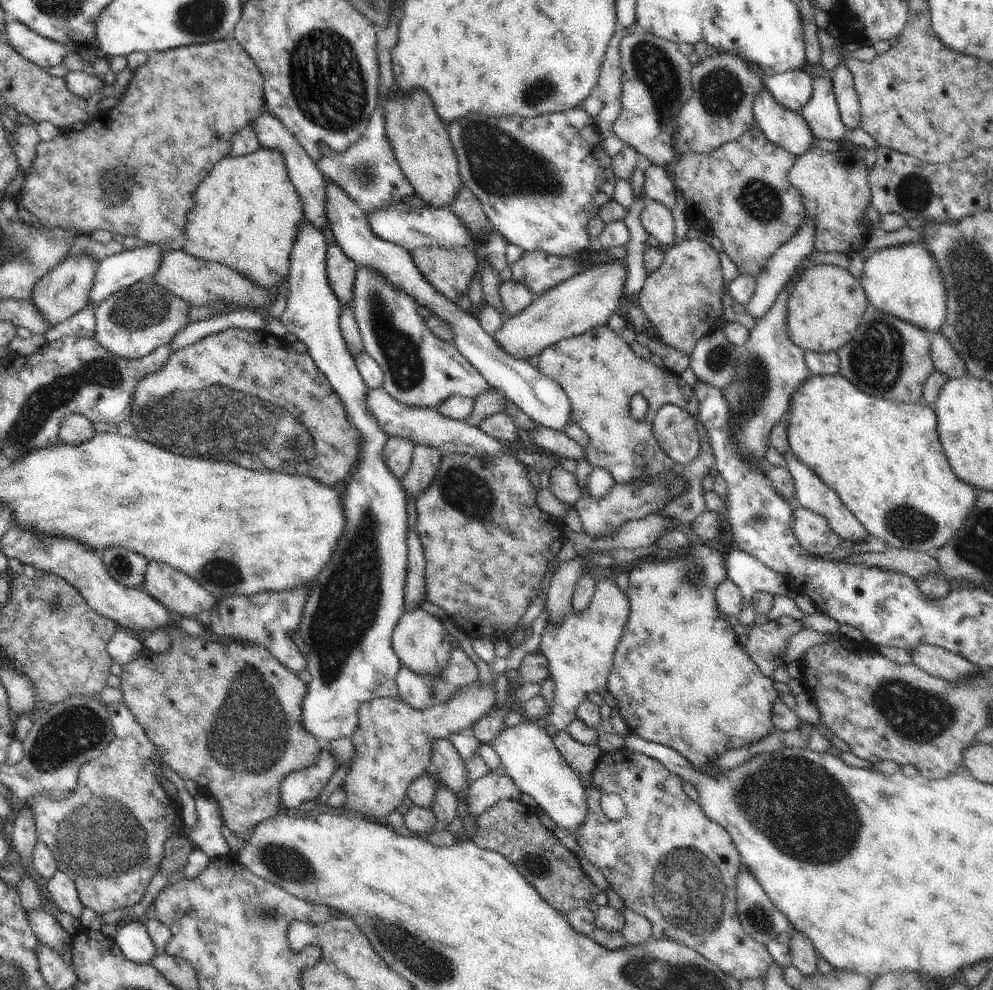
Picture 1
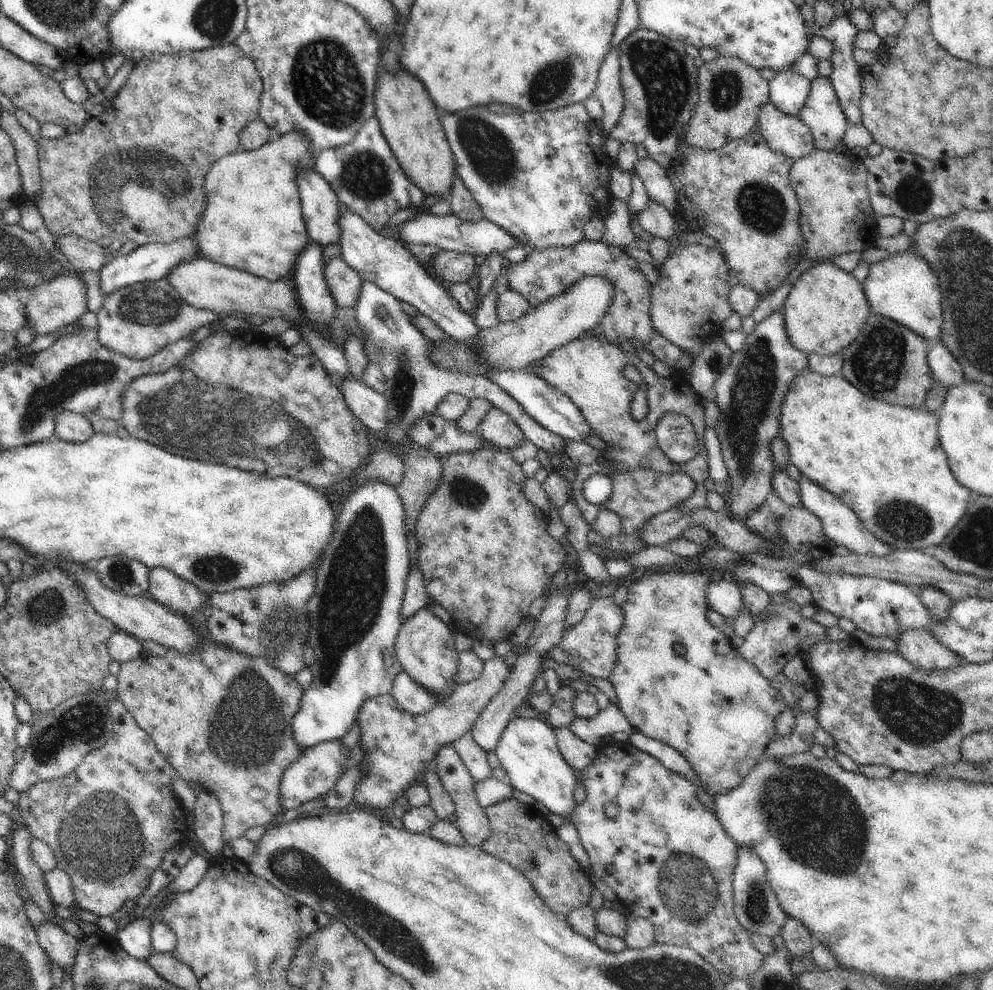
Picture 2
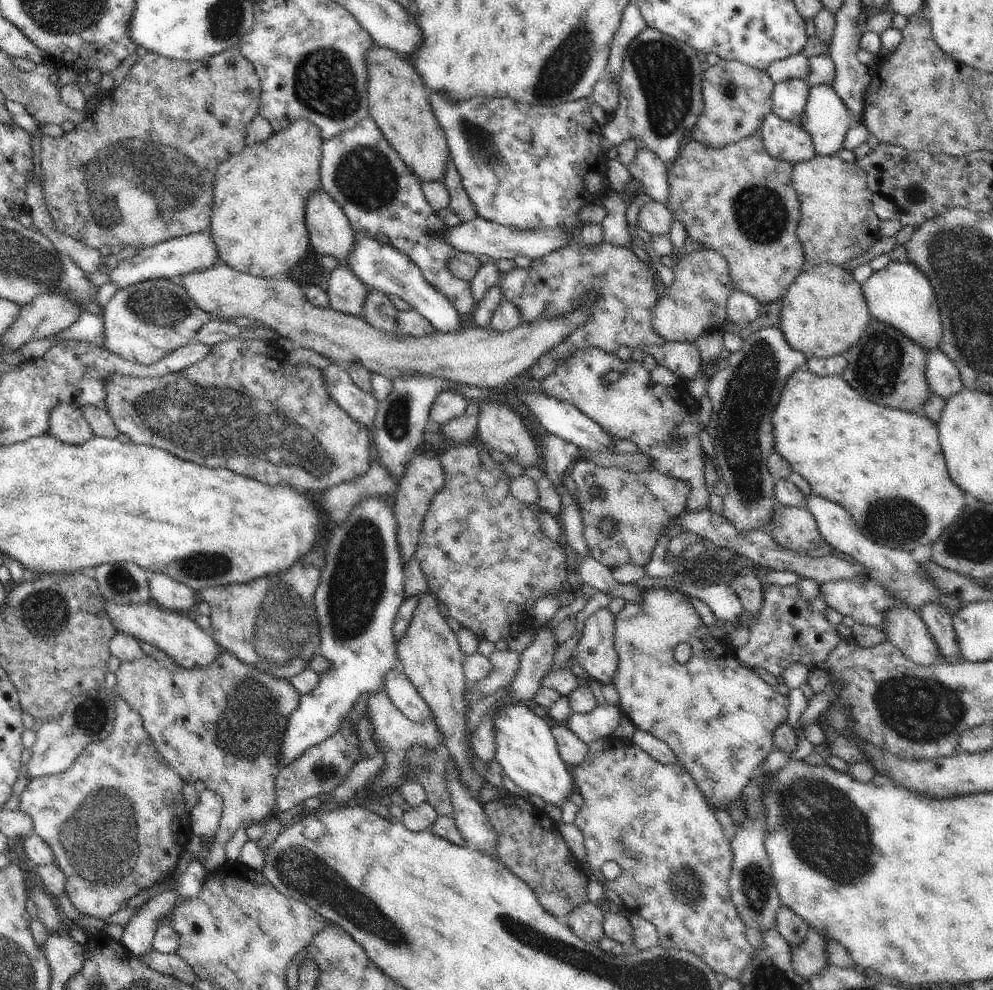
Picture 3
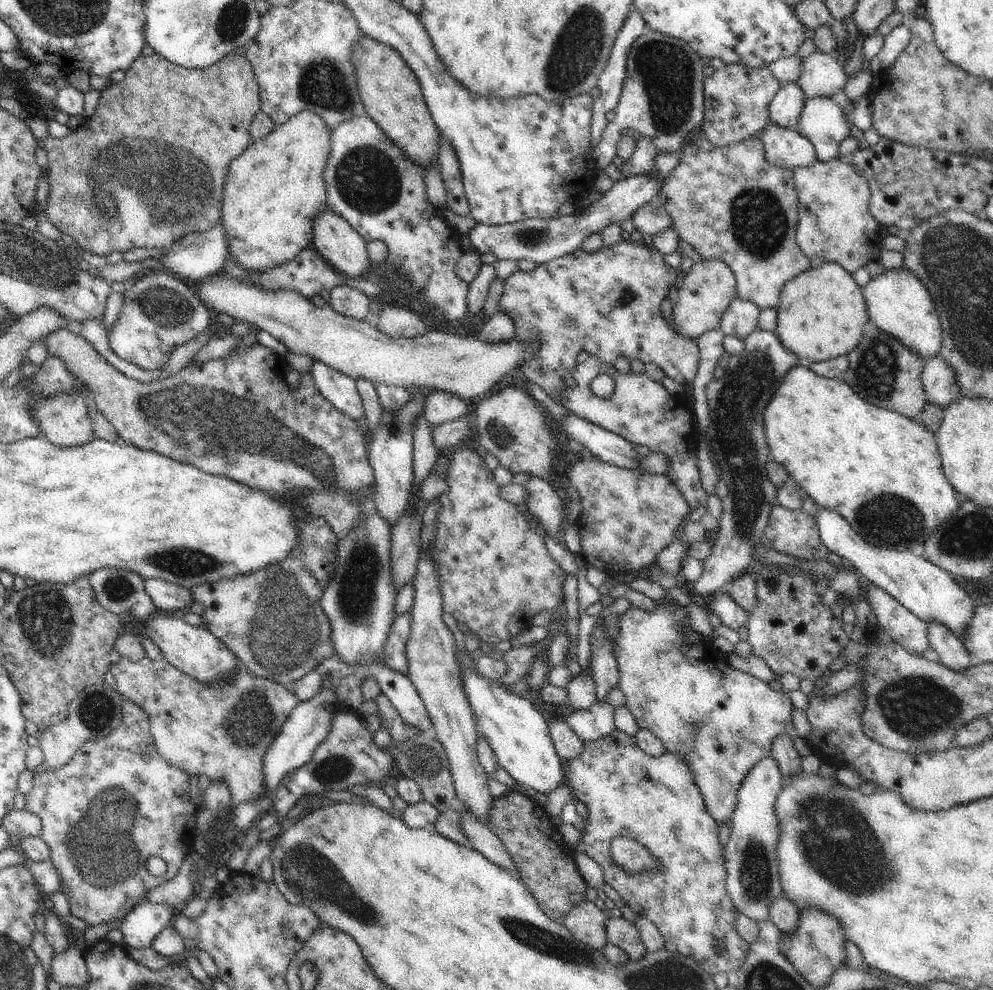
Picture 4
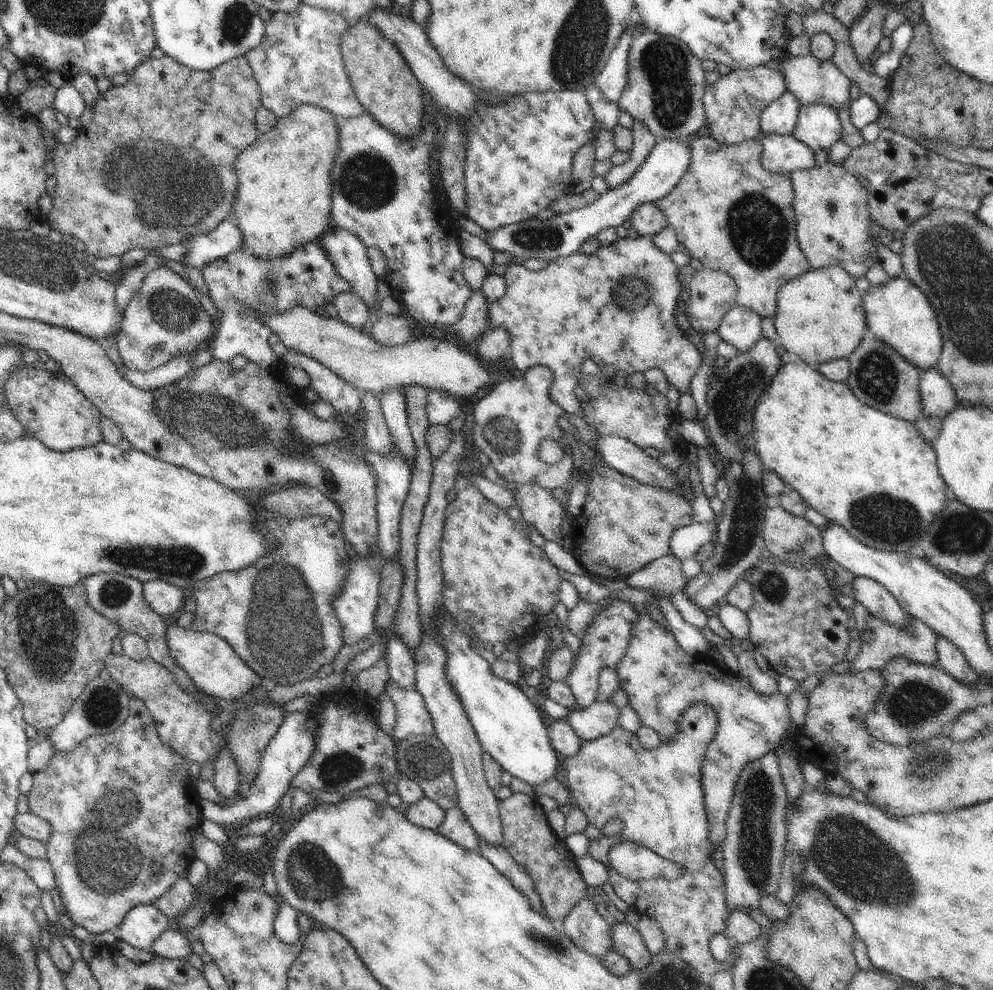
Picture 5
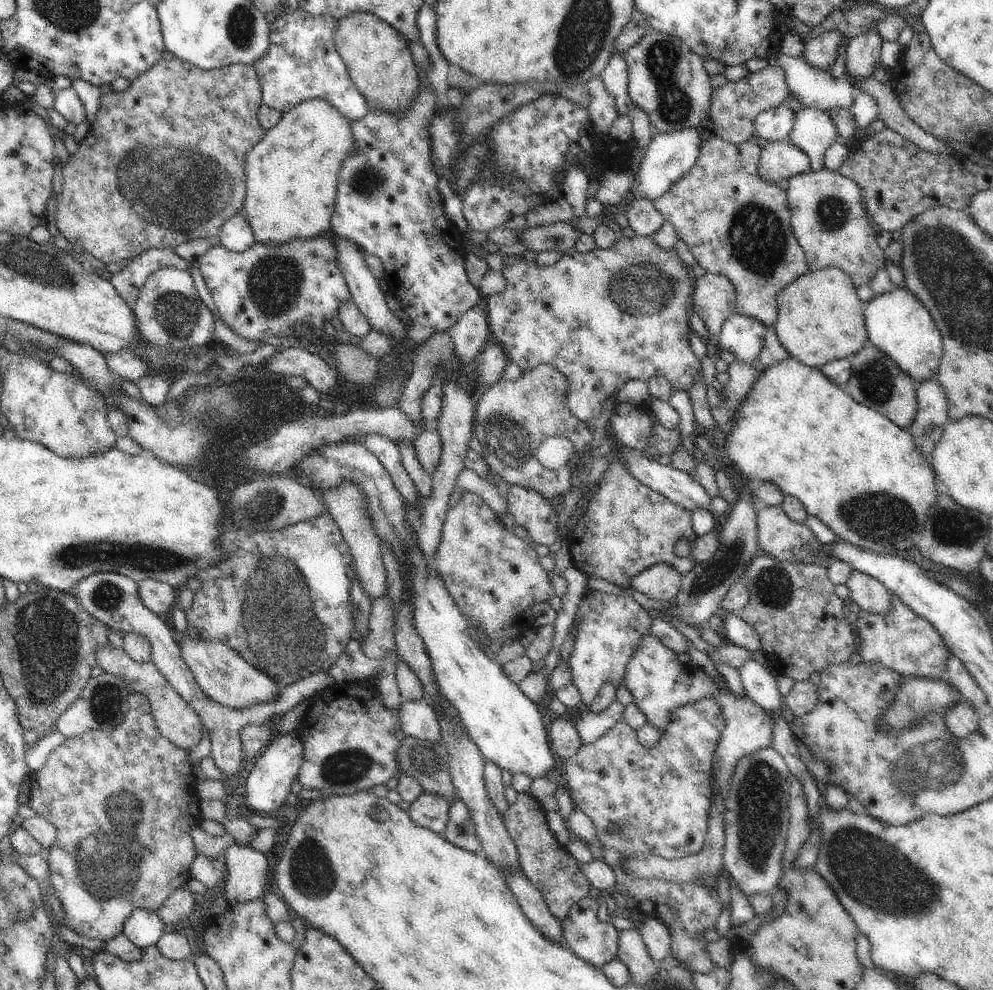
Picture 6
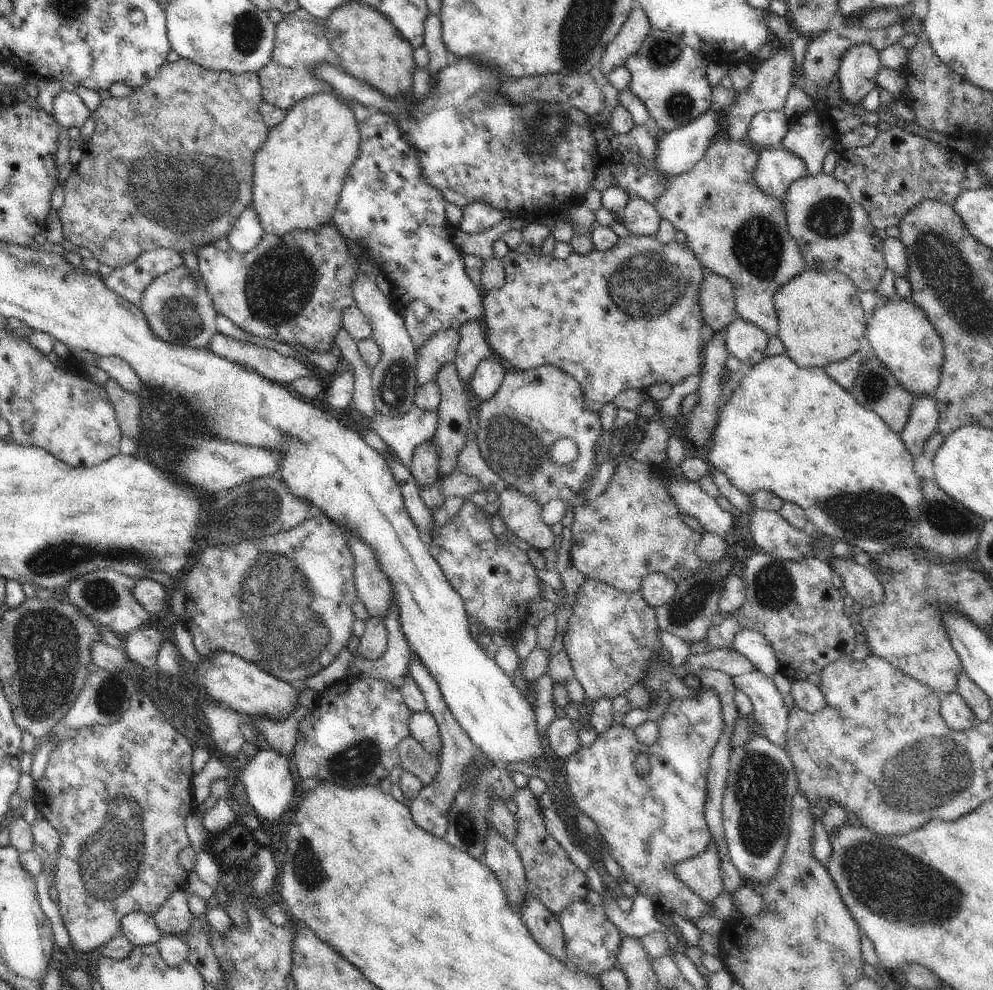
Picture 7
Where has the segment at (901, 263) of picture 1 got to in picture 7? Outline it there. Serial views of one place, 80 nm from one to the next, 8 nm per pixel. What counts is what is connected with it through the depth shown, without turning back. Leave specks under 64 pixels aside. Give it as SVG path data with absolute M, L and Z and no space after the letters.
M896 296L893 300L889 300L886 305L878 306L867 321L865 336L872 345L874 356L892 372L906 392L911 392L918 399L936 392L941 381L945 355L943 340L929 321L926 313L914 302Z

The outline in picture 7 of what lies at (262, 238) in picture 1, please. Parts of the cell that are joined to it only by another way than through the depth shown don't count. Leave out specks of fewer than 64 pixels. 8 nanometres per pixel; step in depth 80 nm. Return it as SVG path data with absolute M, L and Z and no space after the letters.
M320 91L305 96L272 128L264 146L255 154L251 205L258 211L263 229L282 237L293 230L316 230L332 222L349 168L360 156L359 122L352 107L334 93Z

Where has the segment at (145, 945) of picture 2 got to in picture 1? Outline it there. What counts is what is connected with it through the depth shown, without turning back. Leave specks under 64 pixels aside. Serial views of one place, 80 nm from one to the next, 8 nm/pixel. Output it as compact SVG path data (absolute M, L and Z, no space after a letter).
M130 922L118 927L115 943L128 960L137 963L150 963L157 954L157 948L148 934L145 922Z

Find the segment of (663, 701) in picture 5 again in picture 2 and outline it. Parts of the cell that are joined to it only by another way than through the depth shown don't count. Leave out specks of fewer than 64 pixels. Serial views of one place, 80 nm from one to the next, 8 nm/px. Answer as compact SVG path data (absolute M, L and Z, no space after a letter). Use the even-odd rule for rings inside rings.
M691 570L690 574L672 572L666 574L641 574L638 580L628 588L627 600L622 604L623 623L617 636L617 663L613 668L608 680L612 683L618 699L617 705L633 726L635 732L643 732L650 738L665 742L668 746L677 750L691 764L693 774L699 778L699 784L702 790L710 796L724 795L735 789L741 780L751 771L764 757L766 748L770 740L776 738L775 731L776 717L786 708L786 701L782 698L782 693L770 685L770 681L760 671L752 666L737 650L736 642L726 637L722 633L722 628L714 627L706 618L706 609L709 608L705 592L707 586L712 582L712 578L717 579L719 575L712 574L709 580L710 572L702 573ZM675 644L683 644L686 654L682 657L676 656L674 652Z

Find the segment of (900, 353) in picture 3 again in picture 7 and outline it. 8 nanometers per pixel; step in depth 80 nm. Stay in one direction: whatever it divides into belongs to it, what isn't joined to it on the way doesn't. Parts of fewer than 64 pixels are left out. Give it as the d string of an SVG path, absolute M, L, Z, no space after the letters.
M874 355L869 356L869 360L860 369L856 384L850 392L858 400L860 406L873 410L896 434L904 430L916 399L911 392L904 390L892 372L884 367Z

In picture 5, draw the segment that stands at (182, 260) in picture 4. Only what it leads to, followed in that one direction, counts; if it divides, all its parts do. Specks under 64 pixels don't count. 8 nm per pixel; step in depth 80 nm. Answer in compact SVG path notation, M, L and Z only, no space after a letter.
M224 219L211 233L192 237L184 243L188 252L183 261L203 271L204 265L209 262L242 249L243 242L243 234L236 220Z

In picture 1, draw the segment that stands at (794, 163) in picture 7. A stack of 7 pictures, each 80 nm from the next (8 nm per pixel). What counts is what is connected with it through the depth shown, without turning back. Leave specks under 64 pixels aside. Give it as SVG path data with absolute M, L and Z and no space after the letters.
M764 88L753 104L755 126L766 138L796 158L812 149L813 134L805 118L778 104Z

